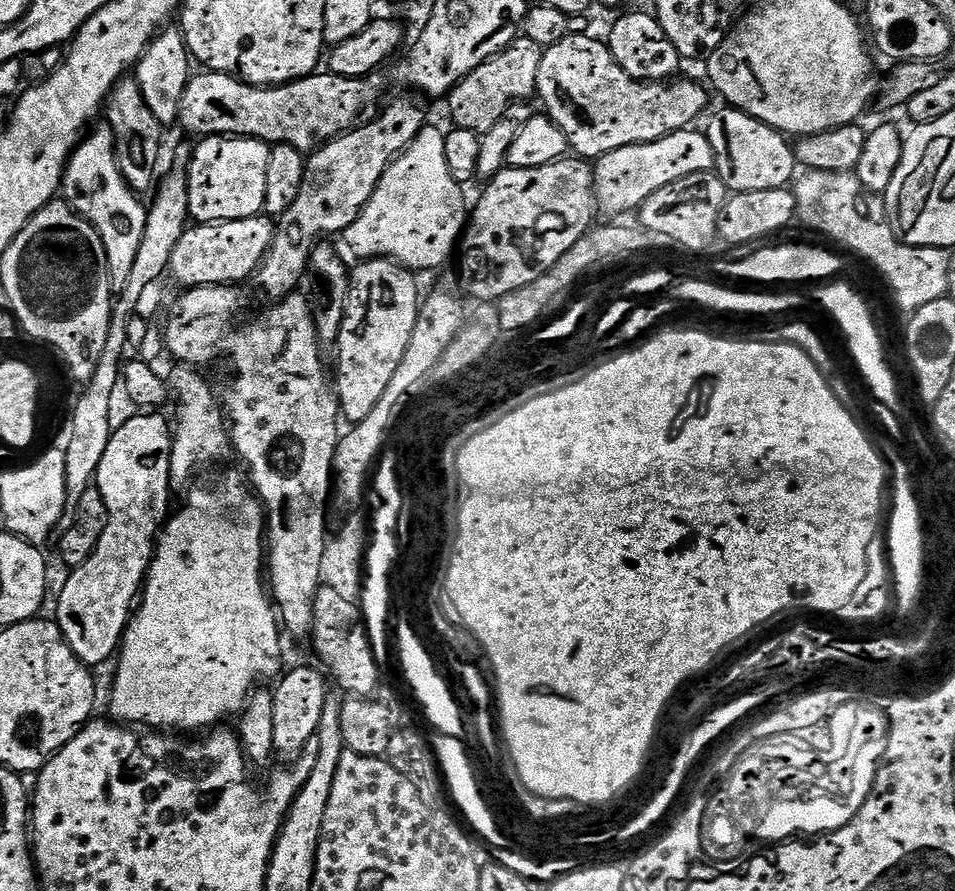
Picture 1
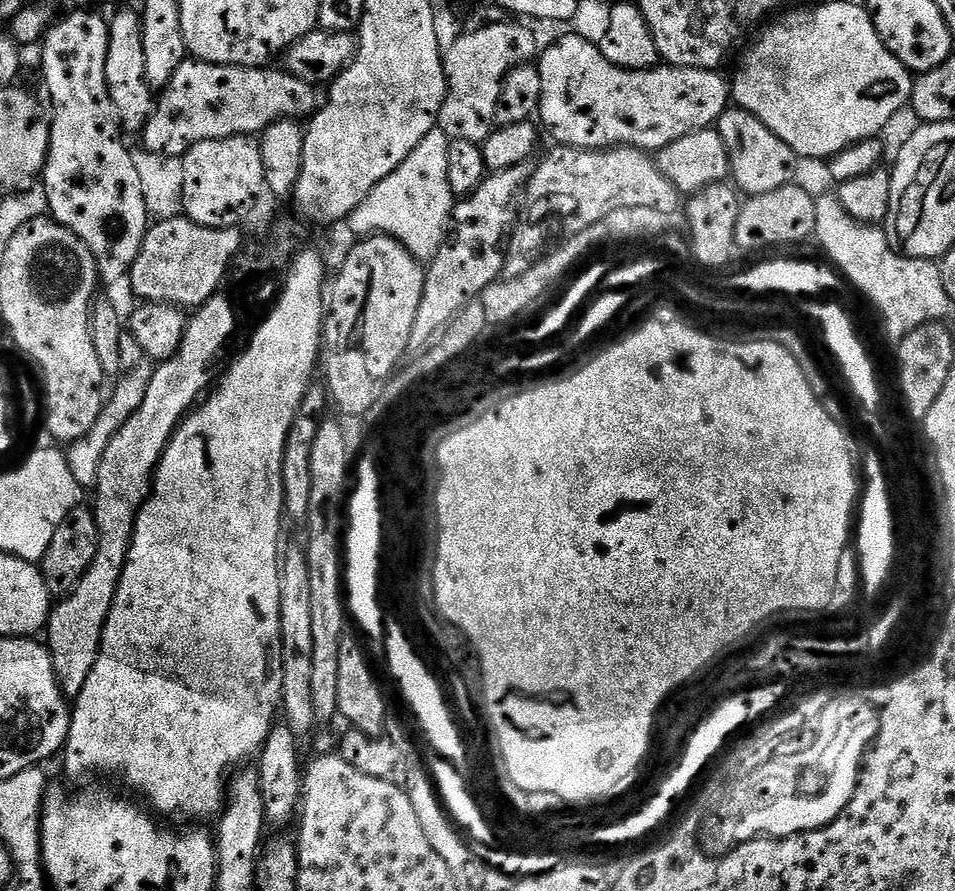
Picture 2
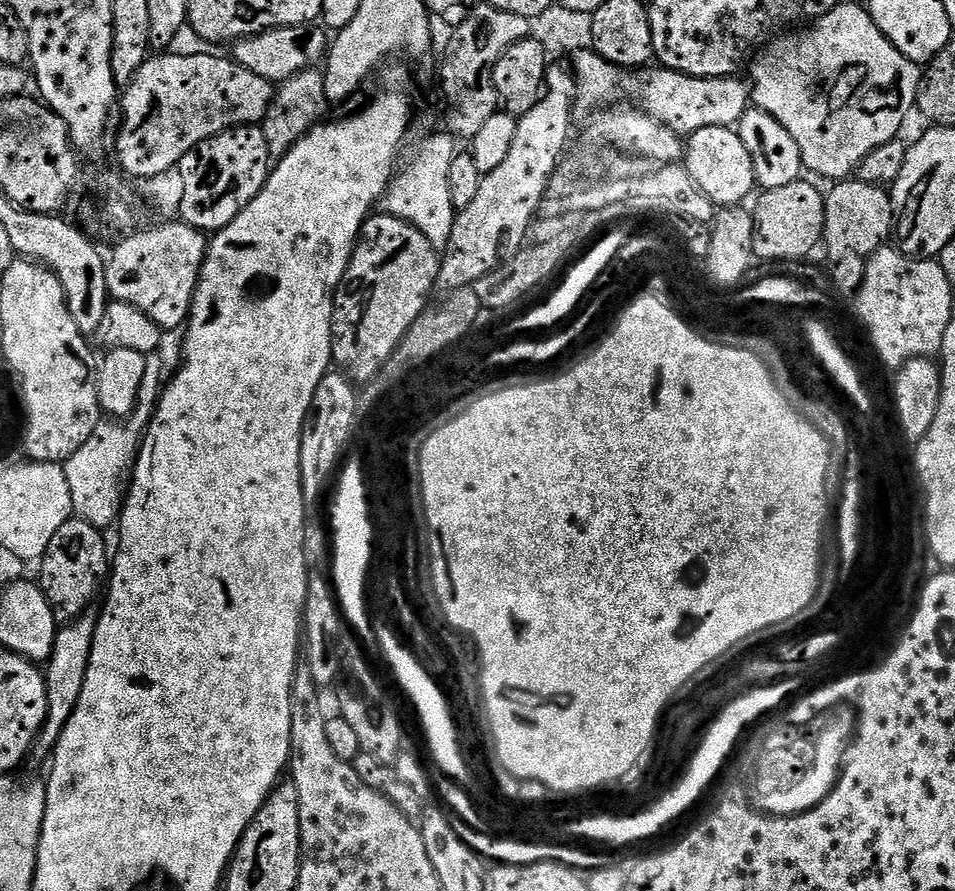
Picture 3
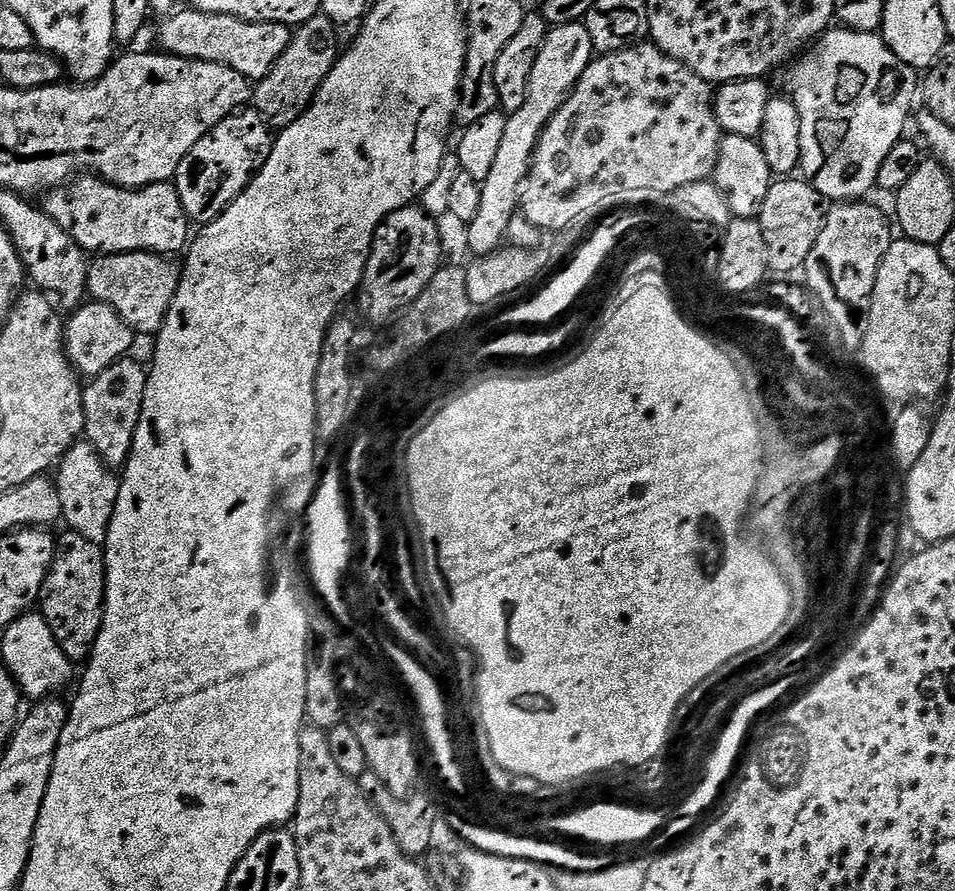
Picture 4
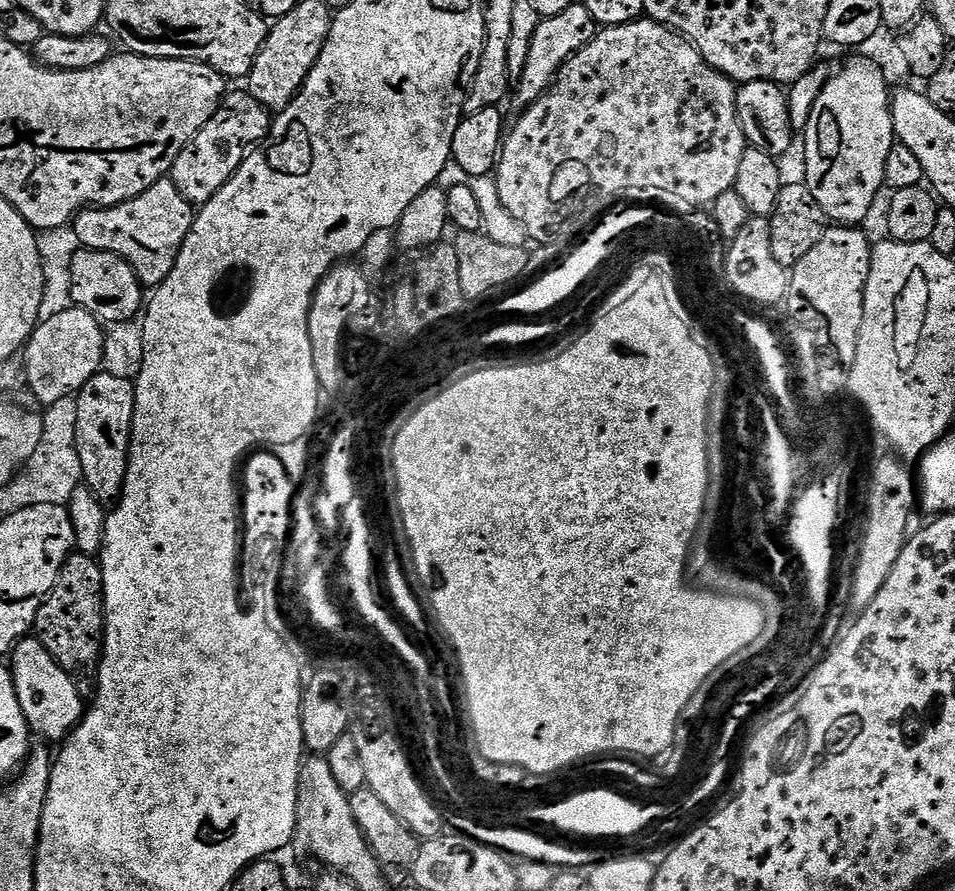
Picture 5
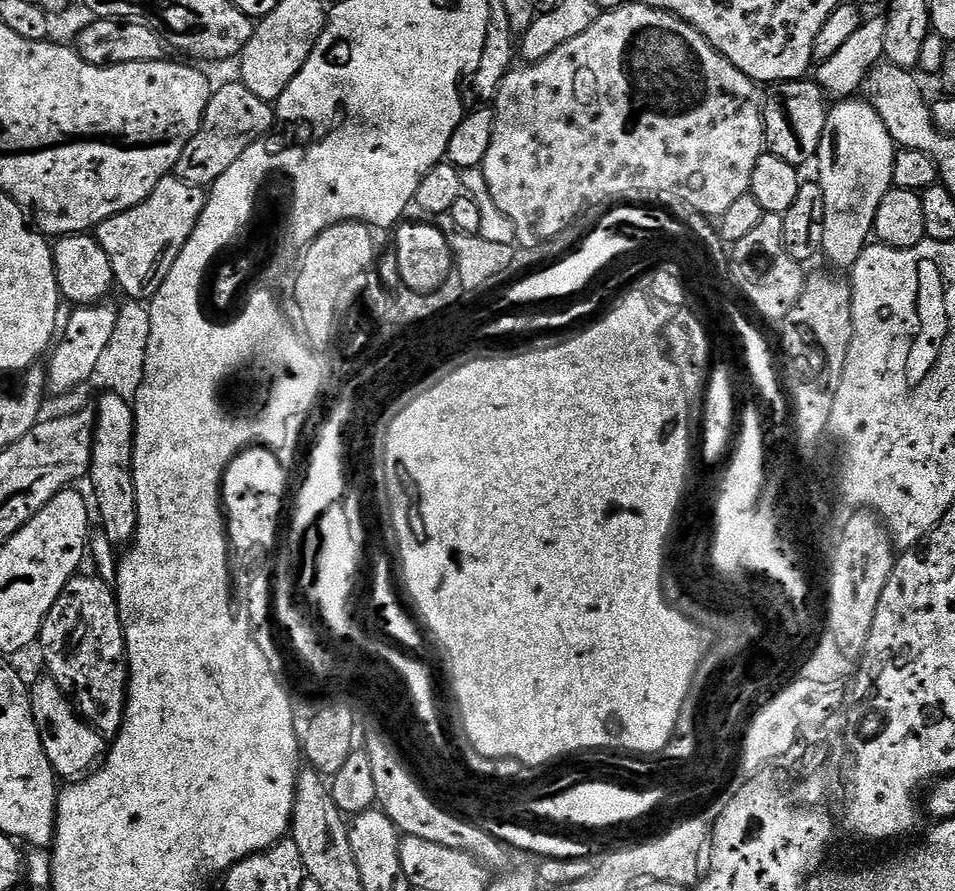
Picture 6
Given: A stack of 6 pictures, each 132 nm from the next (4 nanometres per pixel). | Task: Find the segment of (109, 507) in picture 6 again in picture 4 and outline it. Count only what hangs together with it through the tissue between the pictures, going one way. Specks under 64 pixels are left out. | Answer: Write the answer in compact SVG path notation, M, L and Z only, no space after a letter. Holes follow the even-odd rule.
M131 358L114 362L102 374L91 377L83 389L84 436L108 468L123 469L138 430L142 414L142 398L146 394L148 368Z

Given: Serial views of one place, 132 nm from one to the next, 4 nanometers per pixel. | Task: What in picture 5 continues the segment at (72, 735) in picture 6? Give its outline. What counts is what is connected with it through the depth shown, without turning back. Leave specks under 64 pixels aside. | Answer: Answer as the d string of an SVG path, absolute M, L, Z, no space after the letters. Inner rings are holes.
M29 634L16 643L10 653L10 671L14 678L14 690L18 694L18 702L22 702L22 714L26 714L26 722L33 733L40 735L44 742L63 742L68 739L76 725L84 719L86 700L80 697L80 688L75 684L73 673L68 672L50 654L43 642L35 635Z

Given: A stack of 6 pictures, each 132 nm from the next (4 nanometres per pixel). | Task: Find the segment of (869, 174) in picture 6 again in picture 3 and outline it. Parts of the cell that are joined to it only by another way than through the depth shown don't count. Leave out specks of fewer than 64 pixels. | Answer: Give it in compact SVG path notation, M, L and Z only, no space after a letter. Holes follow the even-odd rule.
M841 2L834 10L811 21L810 26L777 35L768 43L751 61L751 103L766 110L770 118L778 118L790 130L794 142L798 142L798 150L802 150L804 167L813 172L813 177L825 176L828 182L849 179L875 148L901 135L904 119L916 108L922 68L906 59L880 33L867 7Z

